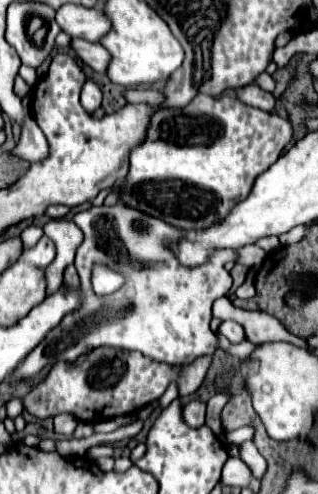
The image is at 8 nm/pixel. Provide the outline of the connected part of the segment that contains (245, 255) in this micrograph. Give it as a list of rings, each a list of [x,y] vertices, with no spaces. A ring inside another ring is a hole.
[[[245,245],[239,249],[239,261],[237,263],[245,265],[245,267],[253,267],[253,265],[263,263],[265,257],[267,257],[267,253],[259,245]]]

